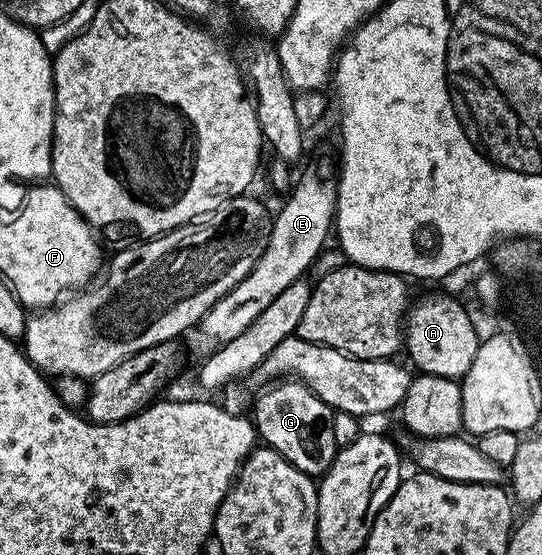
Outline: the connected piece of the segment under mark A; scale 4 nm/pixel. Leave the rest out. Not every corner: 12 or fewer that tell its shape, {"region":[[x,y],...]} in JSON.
{"region":[[452,297],[409,308],[402,345],[421,374],[463,379],[481,334]]}

